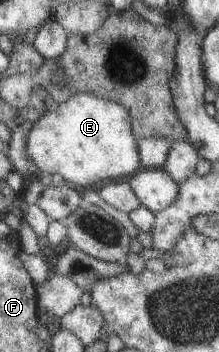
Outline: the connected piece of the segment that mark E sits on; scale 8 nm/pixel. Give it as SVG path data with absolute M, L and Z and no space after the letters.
M84 93L73 94L32 123L25 138L25 156L37 173L58 174L64 182L82 190L96 188L102 180L132 175L140 167L137 141L132 136L127 110L115 102Z

